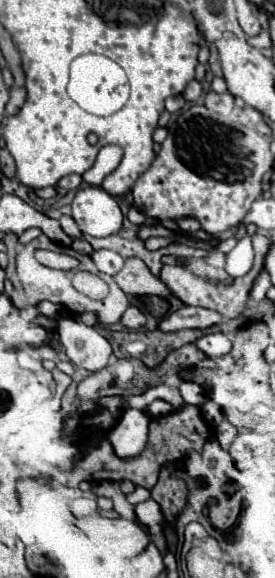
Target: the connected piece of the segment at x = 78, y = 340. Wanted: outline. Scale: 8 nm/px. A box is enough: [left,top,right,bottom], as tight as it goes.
[57,317,111,373]

